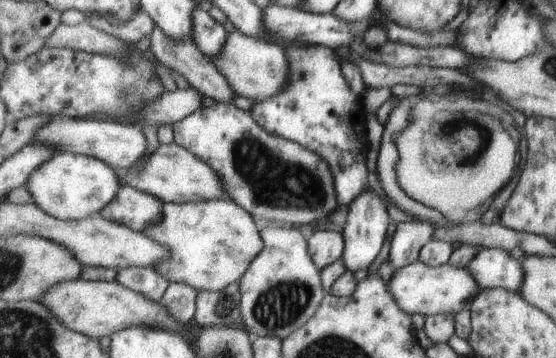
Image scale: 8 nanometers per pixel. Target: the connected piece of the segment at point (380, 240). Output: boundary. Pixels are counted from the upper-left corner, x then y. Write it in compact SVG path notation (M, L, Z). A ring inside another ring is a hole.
M369 187L362 190L362 194L358 198L354 198L349 205L346 224L343 228L344 251L342 262L344 262L346 270L350 270L354 274L358 270L368 269L380 254L385 244L386 234L390 234L393 228L394 224L390 219L388 206L384 204L384 200Z

